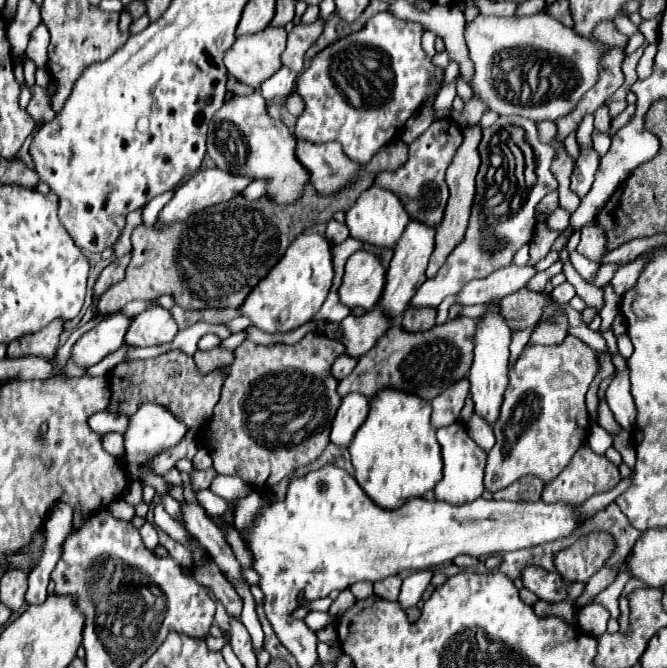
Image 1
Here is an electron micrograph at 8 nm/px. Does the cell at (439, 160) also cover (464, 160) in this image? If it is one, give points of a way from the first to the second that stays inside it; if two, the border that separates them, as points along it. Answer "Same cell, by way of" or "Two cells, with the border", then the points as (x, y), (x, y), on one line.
Two cells, with the border (436, 229), (442, 223), (443, 214), (449, 201), (450, 192), (446, 183), (446, 171), (449, 169), (459, 146), (463, 143), (463, 128)

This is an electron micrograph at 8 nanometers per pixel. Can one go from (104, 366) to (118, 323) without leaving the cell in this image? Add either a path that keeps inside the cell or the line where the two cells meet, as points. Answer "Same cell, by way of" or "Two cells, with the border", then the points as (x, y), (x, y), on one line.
Two cells, with the border (86, 369), (99, 364), (105, 357), (117, 352), (126, 343)

